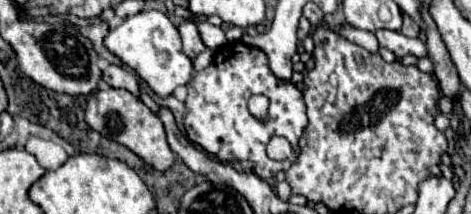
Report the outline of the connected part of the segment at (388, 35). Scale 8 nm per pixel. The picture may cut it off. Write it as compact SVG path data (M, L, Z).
M377 30L375 36L379 40L379 46L387 48L389 52L393 52L399 58L403 58L407 54L413 54L413 56L419 56L419 58L427 56L427 48L419 38L407 38L401 32L395 32L395 30Z

